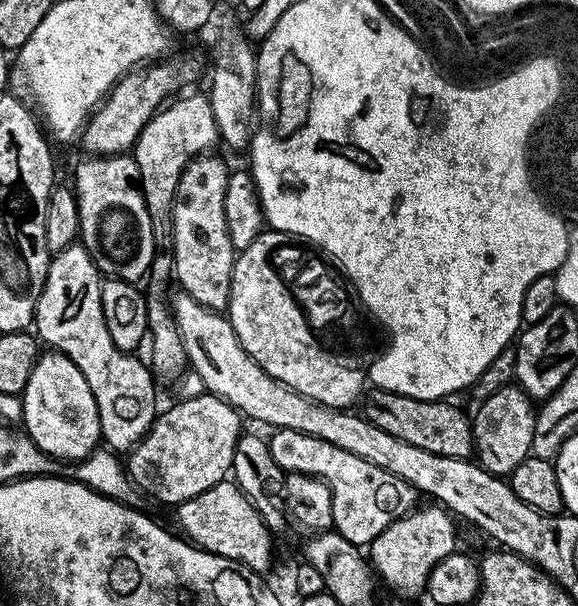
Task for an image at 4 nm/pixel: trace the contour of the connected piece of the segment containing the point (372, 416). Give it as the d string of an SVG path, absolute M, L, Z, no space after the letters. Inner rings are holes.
M369 388L362 397L362 416L374 427L382 427L389 435L410 443L414 447L422 447L422 451L430 451L434 455L447 457L471 458L474 453L472 422L469 414L464 414L448 399L439 401L423 401L410 399L406 395L388 393L384 389Z

